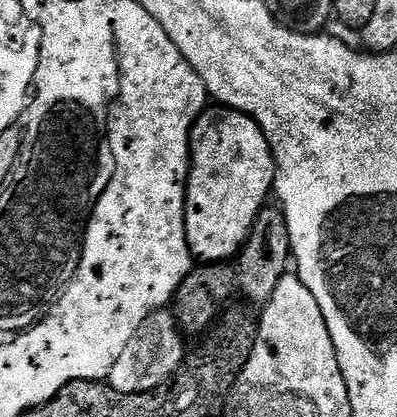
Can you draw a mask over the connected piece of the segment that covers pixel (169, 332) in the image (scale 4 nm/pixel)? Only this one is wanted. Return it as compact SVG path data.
M162 309L151 312L147 321L143 321L143 325L135 329L131 341L123 345L123 353L119 353L119 361L111 365L107 376L109 386L124 395L143 393L163 386L185 362L187 346L185 347L184 341L186 342L183 332L177 325L177 316L172 310Z

